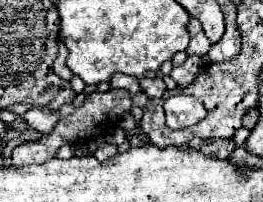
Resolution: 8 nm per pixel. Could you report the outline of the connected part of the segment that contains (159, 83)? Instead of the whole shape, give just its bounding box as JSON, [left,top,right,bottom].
[140,75,166,99]

